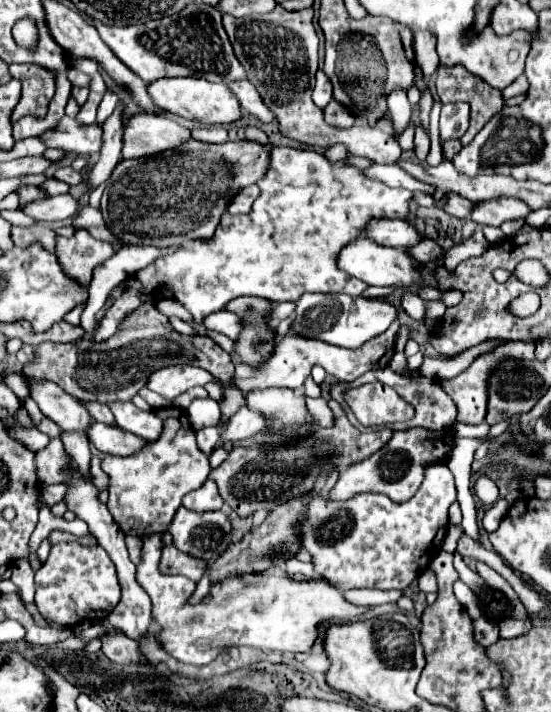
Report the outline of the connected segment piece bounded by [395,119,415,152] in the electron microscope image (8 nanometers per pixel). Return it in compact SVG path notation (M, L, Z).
M411 119L411 125L407 125L407 129L397 135L395 135L395 139L404 152L414 151L415 121L413 119Z

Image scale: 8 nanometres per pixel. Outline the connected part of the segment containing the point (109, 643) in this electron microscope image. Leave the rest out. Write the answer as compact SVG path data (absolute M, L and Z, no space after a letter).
M119 629L105 631L101 635L101 651L113 661L113 663L139 663L139 647L137 641L129 639L125 633L119 633Z

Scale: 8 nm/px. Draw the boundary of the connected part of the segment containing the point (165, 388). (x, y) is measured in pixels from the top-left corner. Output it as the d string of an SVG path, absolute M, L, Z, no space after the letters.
M171 365L151 373L147 379L147 387L167 401L173 401L177 395L185 393L195 385L205 385L207 381L215 381L205 369L197 369L193 365Z

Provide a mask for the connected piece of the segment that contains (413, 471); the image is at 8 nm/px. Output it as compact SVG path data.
M409 429L409 431L395 431L391 441L381 447L371 457L353 463L341 469L339 481L329 491L331 501L345 501L359 493L383 493L395 503L409 501L423 481L423 469L433 459L443 459L449 455L453 445L451 429L445 431L427 431L427 429Z

